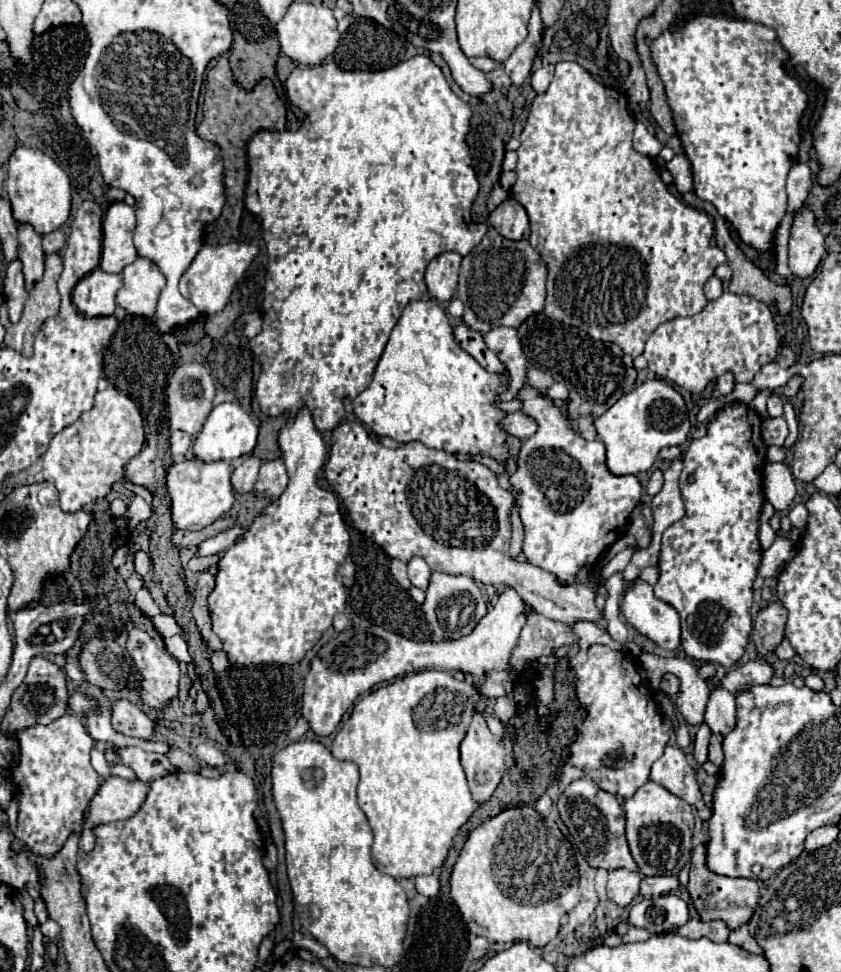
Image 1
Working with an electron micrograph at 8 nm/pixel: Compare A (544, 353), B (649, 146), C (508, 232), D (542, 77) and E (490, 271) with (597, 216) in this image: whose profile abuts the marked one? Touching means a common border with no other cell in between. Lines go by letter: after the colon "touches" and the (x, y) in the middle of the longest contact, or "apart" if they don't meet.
A: touches (572, 326)
B: touches (633, 145)
C: touches (526, 214)
D: touches (550, 82)
E: touches (545, 268)

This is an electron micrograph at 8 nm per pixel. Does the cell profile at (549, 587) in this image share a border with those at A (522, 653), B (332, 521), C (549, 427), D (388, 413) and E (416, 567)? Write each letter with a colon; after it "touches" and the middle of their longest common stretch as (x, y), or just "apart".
A: touches (548, 617)
B: touches (336, 495)
C: touches (552, 574)
D: touches (429, 447)
E: touches (422, 559)

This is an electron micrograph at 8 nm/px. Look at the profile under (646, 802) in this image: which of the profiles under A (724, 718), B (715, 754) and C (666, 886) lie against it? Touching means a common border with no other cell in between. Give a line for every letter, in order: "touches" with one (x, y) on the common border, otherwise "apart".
A: apart
B: apart
C: touches (660, 875)

